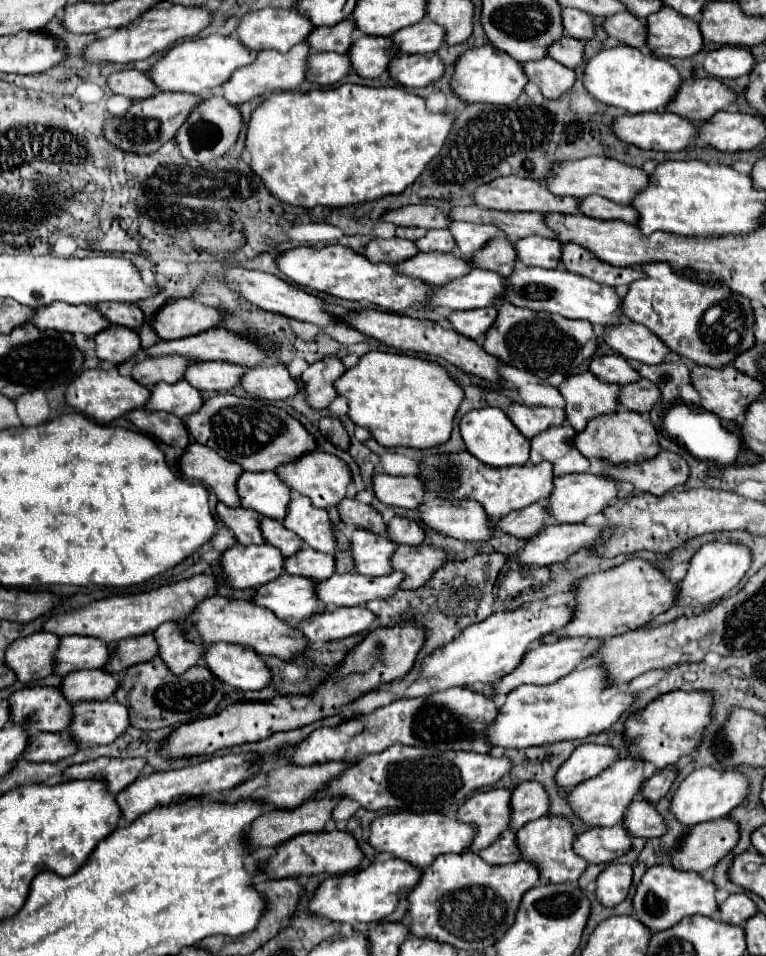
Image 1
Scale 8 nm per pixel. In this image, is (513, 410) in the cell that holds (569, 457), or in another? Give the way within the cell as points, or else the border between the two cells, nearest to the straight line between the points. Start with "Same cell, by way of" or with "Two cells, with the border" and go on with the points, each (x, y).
Two cells, with the border (530, 440), (533, 437), (536, 437), (539, 433), (546, 431), (547, 429), (566, 424)

